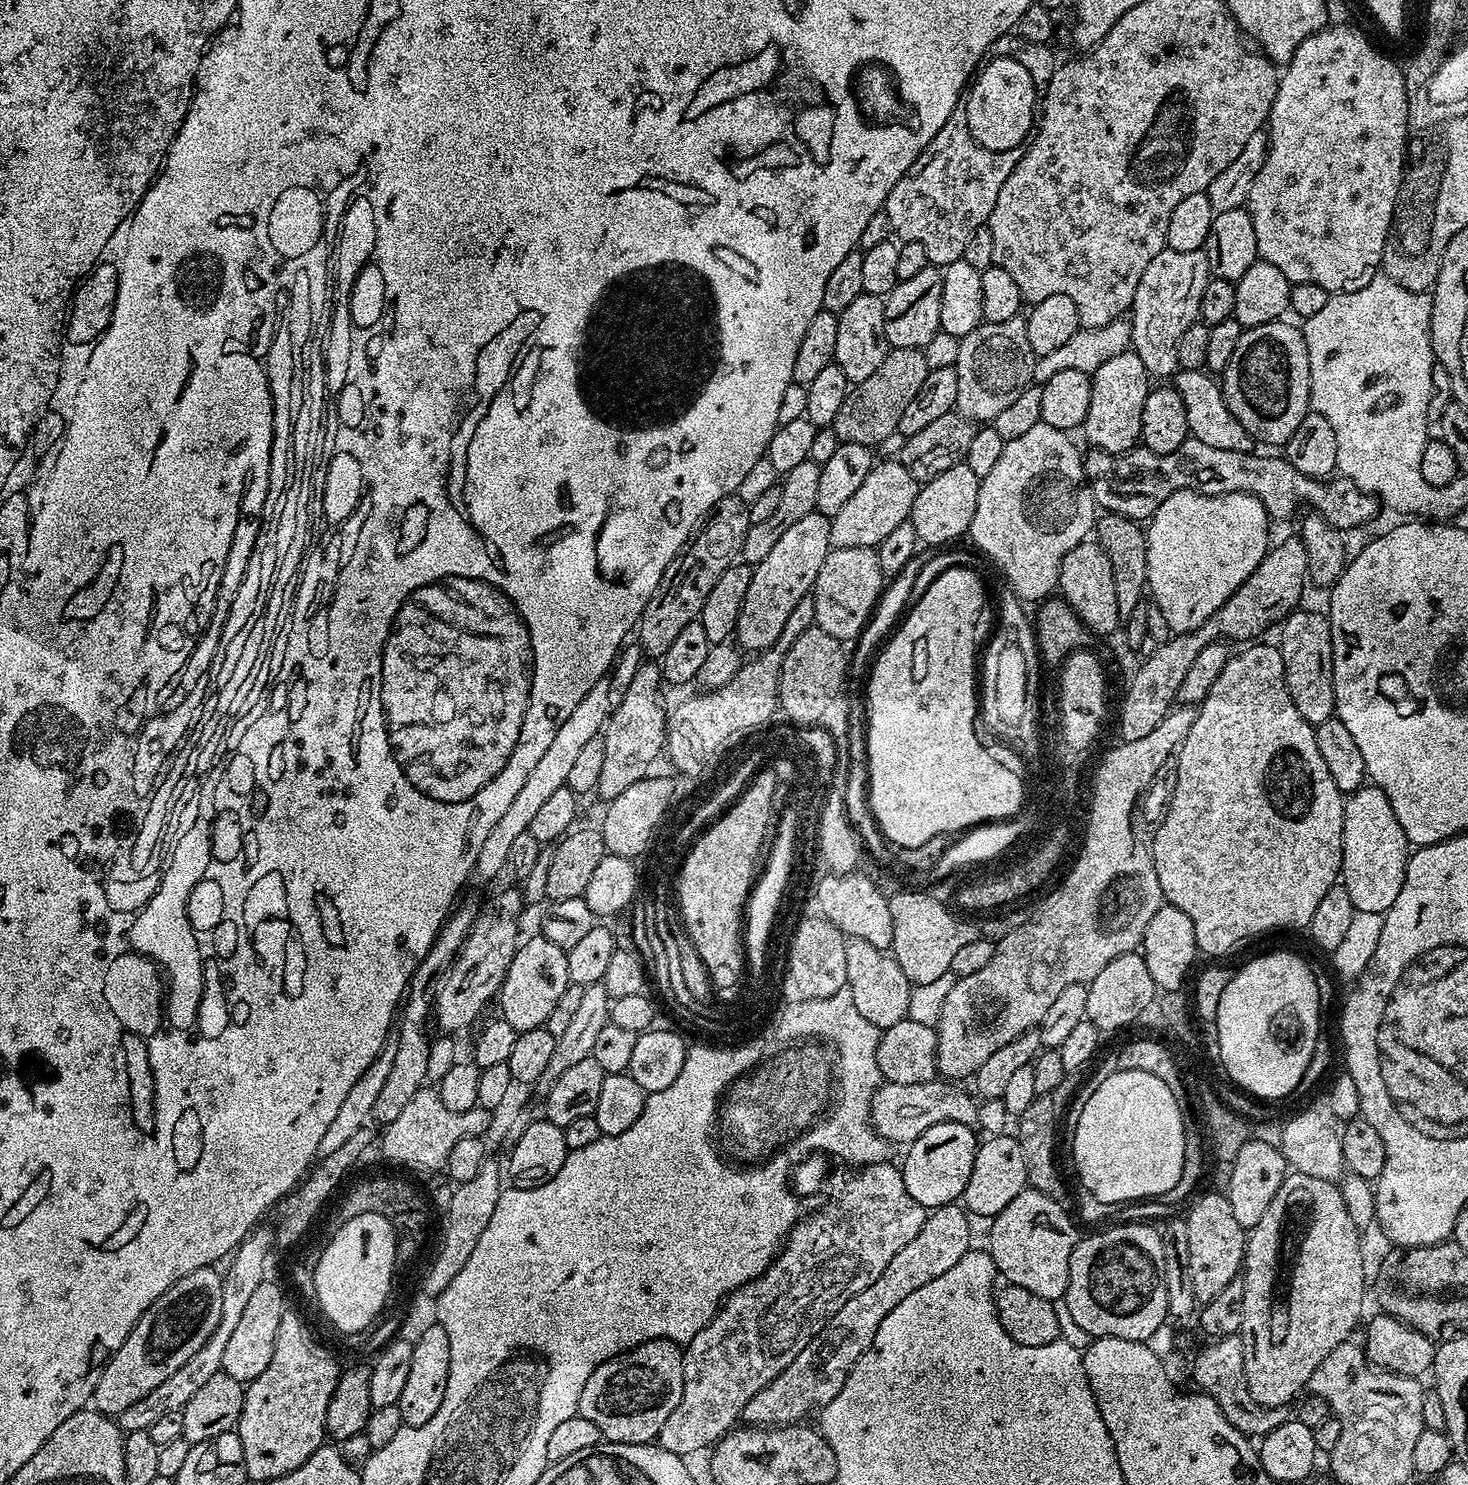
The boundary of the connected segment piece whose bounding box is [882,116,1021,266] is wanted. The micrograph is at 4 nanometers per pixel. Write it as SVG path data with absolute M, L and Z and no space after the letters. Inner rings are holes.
M953 116L930 138L928 145L916 155L916 161L906 170L902 178L890 190L883 212L888 215L888 226L893 233L900 235L901 241L918 242L926 250L929 265L947 266L961 259L966 250L966 242L974 230L985 227L998 202L998 194L1006 183L1006 178L1018 166L1021 149L1012 148L1008 152L991 152L977 147L969 139L968 128L959 117Z

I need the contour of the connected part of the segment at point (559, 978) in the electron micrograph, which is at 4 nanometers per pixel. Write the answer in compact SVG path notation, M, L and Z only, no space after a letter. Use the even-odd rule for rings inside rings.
M533 934L528 941L526 940L517 947L510 962L510 970L498 993L499 1015L506 1022L510 1022L510 1026L514 1026L518 1034L545 1027L550 1018L550 1010L554 1010L558 998L562 998L562 993L569 986L566 970L567 951L554 946L554 942L539 934Z

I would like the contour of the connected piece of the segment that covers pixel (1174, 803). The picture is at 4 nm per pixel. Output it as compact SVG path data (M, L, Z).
M1252 642L1244 648L1240 653L1229 655L1226 666L1222 666L1222 672L1218 674L1218 678L1214 681L1214 686L1210 686L1210 694L1206 694L1206 698L1196 708L1196 717L1190 726L1190 730L1186 734L1186 738L1174 756L1174 765L1176 764L1176 789L1172 792L1172 801L1168 804L1168 813L1164 816L1164 821L1160 824L1160 833L1156 836L1156 841L1150 846L1152 855L1152 867L1157 871L1155 883L1160 884L1160 896L1167 903L1173 904L1178 910L1182 910L1182 914L1186 914L1186 918L1190 918L1190 922L1194 922L1194 938L1196 939L1196 947L1201 953L1204 952L1208 956L1224 956L1231 950L1235 944L1240 944L1243 940L1248 940L1251 936L1260 936L1263 932L1268 932L1271 928L1300 928L1307 929L1310 918L1314 918L1314 909L1317 908L1318 902L1322 902L1326 890L1330 890L1330 886L1334 886L1341 879L1340 867L1342 866L1342 854L1344 853L1344 802L1345 793L1338 790L1338 786L1334 786L1334 778L1330 778L1330 770L1326 770L1326 762L1322 762L1322 754L1318 754L1318 742L1316 741L1316 730L1313 725L1306 722L1306 718L1302 718L1302 714L1298 714L1298 710L1294 706L1294 702L1288 693L1286 686L1286 678L1284 677L1284 667L1282 666L1282 654L1279 647L1275 643L1260 644L1264 642Z

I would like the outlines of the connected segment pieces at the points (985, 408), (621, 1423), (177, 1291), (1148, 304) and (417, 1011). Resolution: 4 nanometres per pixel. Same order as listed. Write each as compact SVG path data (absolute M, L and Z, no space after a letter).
M1017 318L1010 322L993 324L981 322L970 334L960 337L960 349L955 367L958 374L955 411L973 422L995 422L998 414L1002 414L1002 410L1006 410L1006 406L1011 406L1014 398L1018 398L1018 394L1022 394L1022 390L1029 387L1033 363L1030 340L1026 338L1026 319Z
M647 1340L637 1348L608 1360L590 1374L582 1386L578 1414L598 1426L601 1437L614 1444L651 1444L659 1437L666 1418L682 1398L681 1345L672 1340Z
M209 1266L187 1272L185 1276L178 1278L178 1282L174 1282L174 1286L170 1286L170 1290L166 1290L166 1294L159 1296L146 1309L142 1318L138 1318L126 1342L118 1346L118 1350L108 1357L100 1369L94 1397L94 1407L97 1412L103 1412L105 1416L113 1418L119 1417L120 1412L126 1410L126 1406L134 1406L134 1402L142 1402L142 1398L146 1398L150 1390L162 1386L162 1382L166 1382L166 1378L170 1378L174 1370L182 1370L182 1366L190 1362L190 1358L194 1358L194 1354L198 1354L202 1346L206 1346L210 1334L214 1334L214 1326L218 1326L218 1318L222 1318L224 1277L219 1271L216 1273L216 1270L215 1267Z
M1165 246L1158 254L1154 254L1154 262L1146 266L1142 273L1142 282L1138 282L1138 290L1134 290L1134 302L1130 309L1132 325L1131 351L1142 358L1142 366L1146 366L1149 377L1175 377L1180 363L1178 362L1178 338L1186 334L1190 325L1197 323L1202 302L1202 290L1206 290L1206 282L1210 278L1208 271L1208 254L1203 248L1198 250L1174 250Z
M425 970L417 971L416 975L410 981L410 996L412 998L408 1002L406 1008L406 1016L399 1019L398 1028L400 1024L400 1033L398 1033L398 1055L394 1058L394 1067L390 1070L389 1077L382 1085L382 1094L378 1094L378 1099L374 1102L374 1110L372 1111L371 1119L377 1120L380 1126L387 1126L390 1122L394 1122L394 1118L398 1118L398 1114L402 1114L402 1109L410 1103L410 1098L414 1098L414 1094L418 1094L420 1088L425 1087L428 1075L426 1074L426 1062L428 1061L428 1050L430 1047L430 1036L424 1033L424 1023L429 1023L430 1020L430 992L428 996L428 987L432 984L432 976Z

